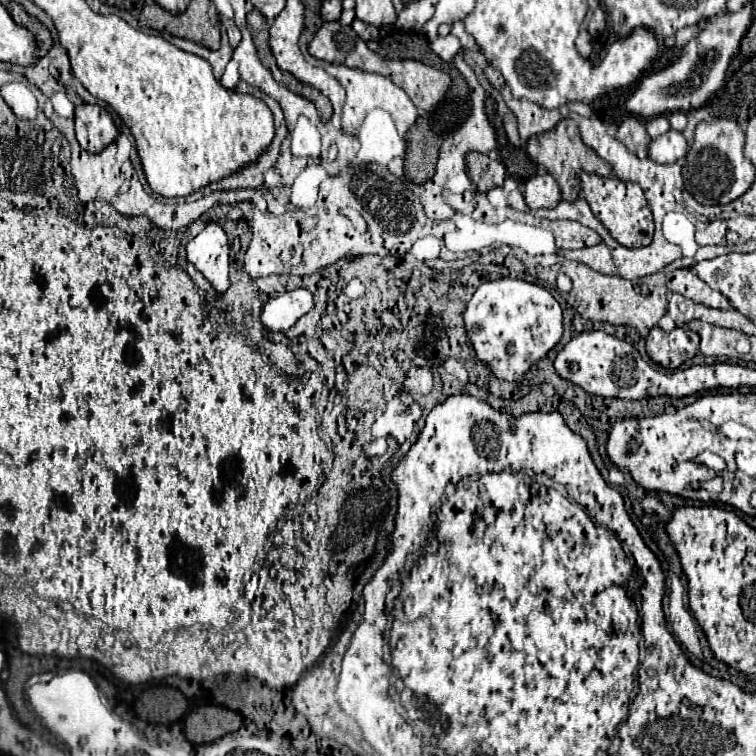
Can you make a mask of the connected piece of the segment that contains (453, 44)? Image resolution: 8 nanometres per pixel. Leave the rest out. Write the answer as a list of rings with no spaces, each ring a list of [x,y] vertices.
[[[447,34],[447,36],[437,36],[433,42],[431,42],[431,50],[443,58],[445,62],[451,62],[455,58],[455,54],[461,50],[461,42],[457,36],[453,34]]]

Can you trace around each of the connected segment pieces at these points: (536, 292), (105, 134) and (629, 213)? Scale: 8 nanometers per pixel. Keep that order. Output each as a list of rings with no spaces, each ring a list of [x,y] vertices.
[[[499,278],[477,288],[465,310],[465,328],[477,360],[499,380],[515,382],[555,348],[563,336],[559,302],[541,286],[519,278]]]
[[[81,104],[75,108],[75,134],[81,148],[89,152],[101,152],[119,138],[111,114],[97,104]]]
[[[581,172],[579,178],[583,186],[583,198],[589,202],[593,214],[603,222],[603,226],[617,242],[621,242],[627,248],[641,248],[653,240],[653,230],[655,230],[653,214],[639,184],[621,182],[617,178],[601,178],[585,172]]]

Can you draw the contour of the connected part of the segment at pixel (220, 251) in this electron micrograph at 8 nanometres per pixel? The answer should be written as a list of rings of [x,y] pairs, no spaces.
[[[211,222],[187,244],[187,260],[211,282],[215,296],[223,298],[229,290],[229,238],[223,228]]]

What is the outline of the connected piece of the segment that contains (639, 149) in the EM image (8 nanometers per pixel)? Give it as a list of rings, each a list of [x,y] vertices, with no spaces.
[[[627,118],[619,130],[617,130],[617,138],[639,158],[647,158],[647,150],[651,144],[651,138],[645,130],[645,122],[639,118]]]

